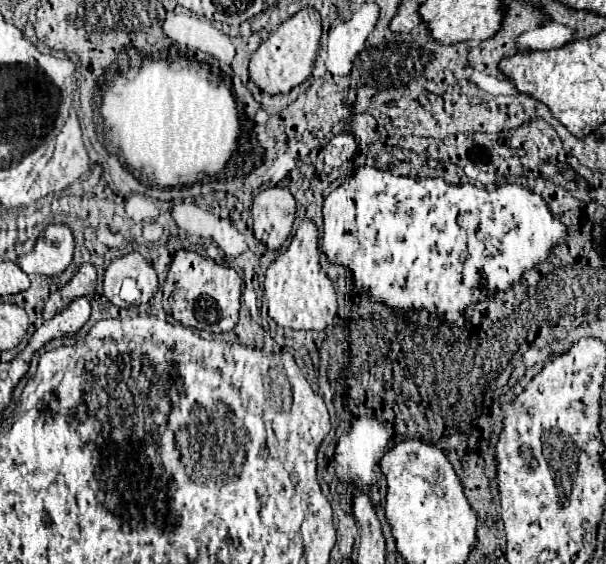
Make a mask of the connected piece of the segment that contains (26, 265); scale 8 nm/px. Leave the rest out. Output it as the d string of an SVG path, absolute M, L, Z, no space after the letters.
M49 224L47 236L59 236L59 248L47 246L41 238L33 246L33 250L19 258L19 268L27 274L45 274L55 276L63 272L73 258L73 234L65 224Z

